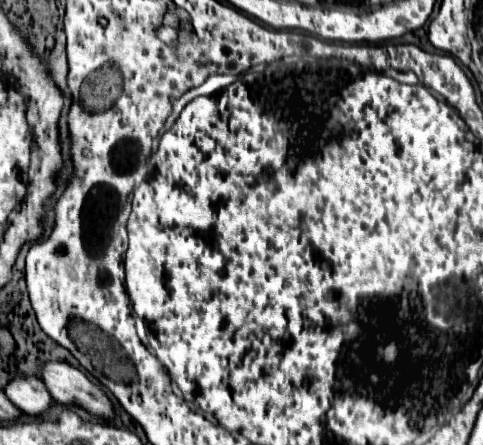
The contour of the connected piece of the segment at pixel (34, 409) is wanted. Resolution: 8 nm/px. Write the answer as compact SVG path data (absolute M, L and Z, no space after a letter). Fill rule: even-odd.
M18 376L16 380L12 380L4 392L8 394L8 398L26 414L30 416L42 416L50 410L54 398L50 396L48 388L42 384L42 380L34 378L34 376Z

